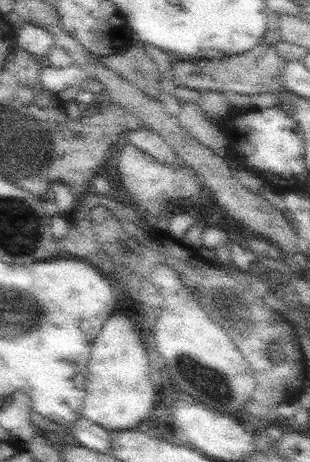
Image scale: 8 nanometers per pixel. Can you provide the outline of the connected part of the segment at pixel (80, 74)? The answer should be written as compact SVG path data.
M76 64L62 68L62 70L46 66L40 72L40 88L42 88L42 92L50 92L50 94L58 94L68 86L80 86L82 82L92 82L92 80L94 80L94 76L86 74Z

